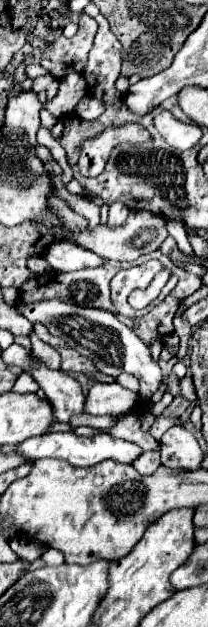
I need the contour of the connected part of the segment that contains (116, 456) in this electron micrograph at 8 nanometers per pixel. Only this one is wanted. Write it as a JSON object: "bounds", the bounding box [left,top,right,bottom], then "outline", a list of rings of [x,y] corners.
{"bounds":[16,433,142,467],"outline":[[[46,433],[44,437],[30,437],[28,441],[22,441],[16,445],[16,453],[22,455],[24,459],[30,459],[30,461],[36,461],[36,459],[62,459],[62,461],[68,461],[70,465],[76,465],[76,467],[92,467],[104,459],[114,459],[114,461],[120,461],[120,463],[132,463],[138,453],[142,449],[130,441],[124,441],[124,439],[116,439],[108,433],[102,433],[102,435],[96,435],[96,437],[76,437],[74,433]]]}

